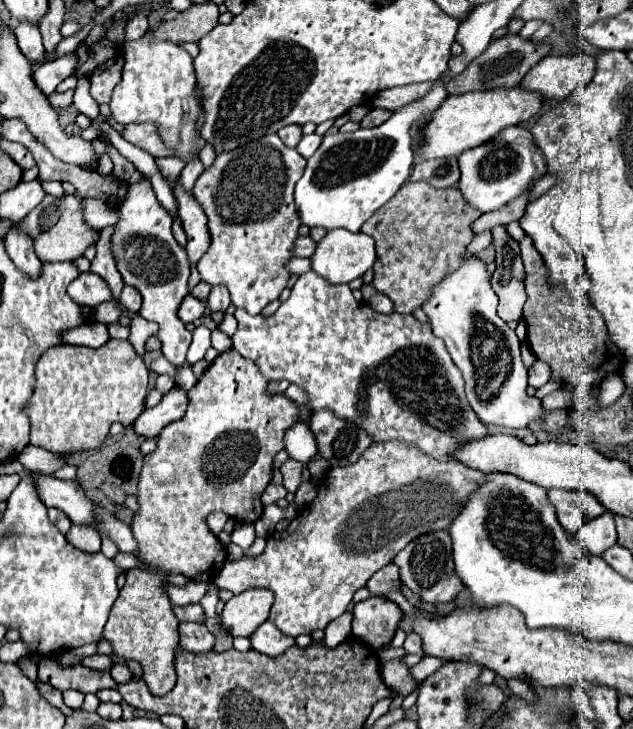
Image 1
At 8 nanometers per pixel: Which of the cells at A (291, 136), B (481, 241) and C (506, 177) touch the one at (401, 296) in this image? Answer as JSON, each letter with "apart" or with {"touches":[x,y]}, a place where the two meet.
{"A":"apart","B":{"touches":[470,241]},"C":{"touches":[466,201]}}

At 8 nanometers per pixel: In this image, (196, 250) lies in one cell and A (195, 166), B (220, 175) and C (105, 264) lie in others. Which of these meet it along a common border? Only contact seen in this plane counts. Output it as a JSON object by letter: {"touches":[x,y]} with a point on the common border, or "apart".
{"A":{"touches":[183,187]},"B":{"touches":[207,225]},"C":"apart"}

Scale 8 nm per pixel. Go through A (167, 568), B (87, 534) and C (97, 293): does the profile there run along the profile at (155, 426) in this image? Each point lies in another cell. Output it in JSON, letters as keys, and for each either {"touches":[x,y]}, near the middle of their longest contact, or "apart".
{"A":{"touches":[180,417]},"B":"apart","C":"apart"}

